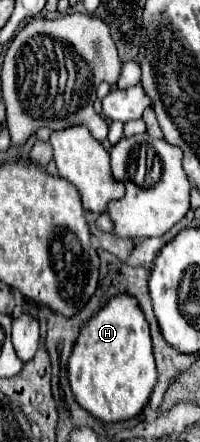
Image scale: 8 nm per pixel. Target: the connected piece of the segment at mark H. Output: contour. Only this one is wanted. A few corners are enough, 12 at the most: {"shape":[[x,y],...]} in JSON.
{"shape":[[115,296],[83,326],[67,370],[101,422],[145,408],[149,324]]}

